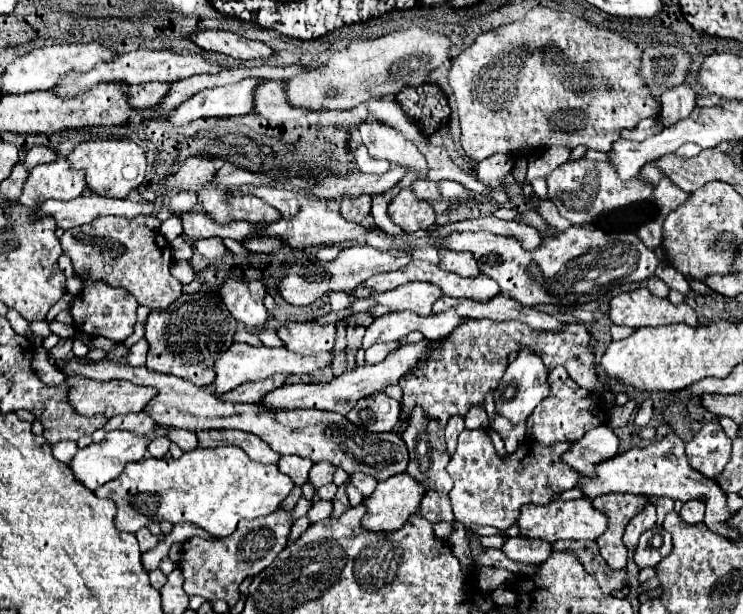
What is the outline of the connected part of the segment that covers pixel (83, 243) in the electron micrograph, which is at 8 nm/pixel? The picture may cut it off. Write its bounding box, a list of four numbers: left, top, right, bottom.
[62,218,180,310]

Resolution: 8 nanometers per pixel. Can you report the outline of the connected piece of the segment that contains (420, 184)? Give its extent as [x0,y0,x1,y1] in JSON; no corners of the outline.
[412,180,440,200]

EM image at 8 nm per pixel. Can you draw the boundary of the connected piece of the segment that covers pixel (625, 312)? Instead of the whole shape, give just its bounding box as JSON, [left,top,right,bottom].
[608,286,696,328]

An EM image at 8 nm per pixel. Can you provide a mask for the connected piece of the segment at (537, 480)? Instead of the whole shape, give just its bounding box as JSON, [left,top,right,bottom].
[446,430,582,530]

